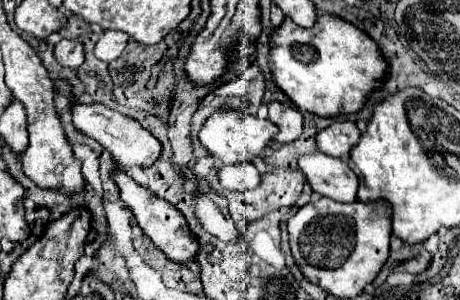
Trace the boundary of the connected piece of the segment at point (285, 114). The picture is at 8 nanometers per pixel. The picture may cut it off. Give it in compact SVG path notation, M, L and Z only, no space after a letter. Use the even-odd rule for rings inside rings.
M269 102L269 120L277 124L279 134L275 136L273 144L281 146L281 144L289 144L295 138L299 138L299 134L303 132L303 116L297 108L285 106L281 102Z

